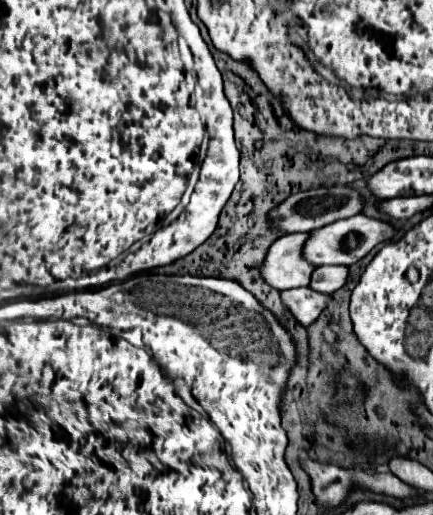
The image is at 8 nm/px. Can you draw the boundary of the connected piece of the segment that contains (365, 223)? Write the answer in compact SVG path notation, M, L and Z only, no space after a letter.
M357 214L339 222L333 222L329 226L323 226L319 230L311 232L311 238L303 246L303 258L309 260L313 266L325 266L325 264L343 264L351 266L359 262L363 256L367 256L377 244L389 242L395 236L395 230L391 224L383 220L369 218L365 214Z

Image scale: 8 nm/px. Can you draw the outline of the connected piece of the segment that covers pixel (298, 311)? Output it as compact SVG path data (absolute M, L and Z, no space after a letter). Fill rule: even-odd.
M311 288L285 290L285 292L281 292L281 298L283 298L285 306L293 312L293 316L303 326L311 326L329 302L329 294L321 294L321 292L315 292Z

